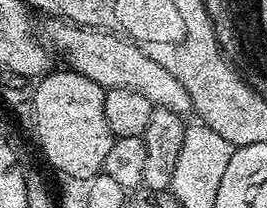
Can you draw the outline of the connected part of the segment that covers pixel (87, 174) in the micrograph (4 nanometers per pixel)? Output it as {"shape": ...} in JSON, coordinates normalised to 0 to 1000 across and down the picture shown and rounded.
{"shape":[[[258,332],[191,337],[154,365],[127,418],[131,601],[124,644],[142,644],[157,702],[150,745],[176,764],[236,846],[285,865],[341,865],[378,827],[390,755],[427,692],[427,644],[404,620],[390,563],[397,423],[330,389],[300,351]]]}

